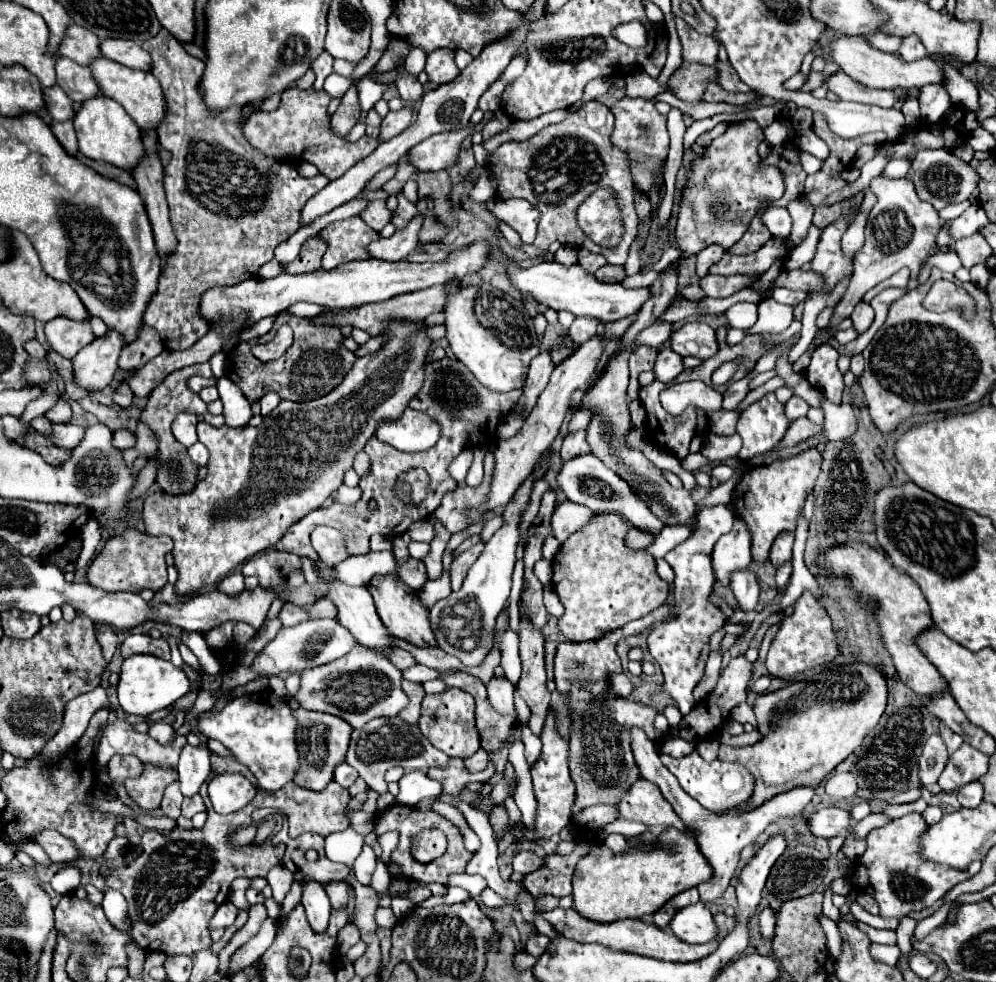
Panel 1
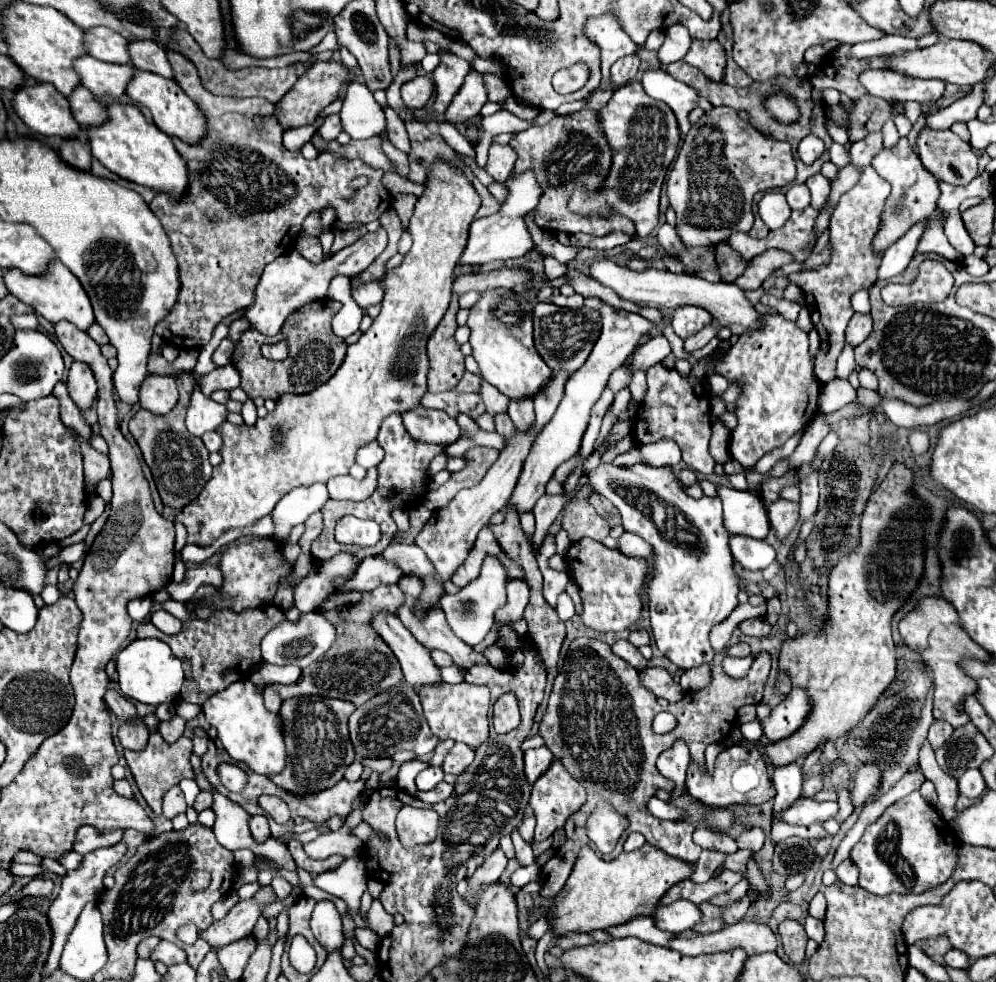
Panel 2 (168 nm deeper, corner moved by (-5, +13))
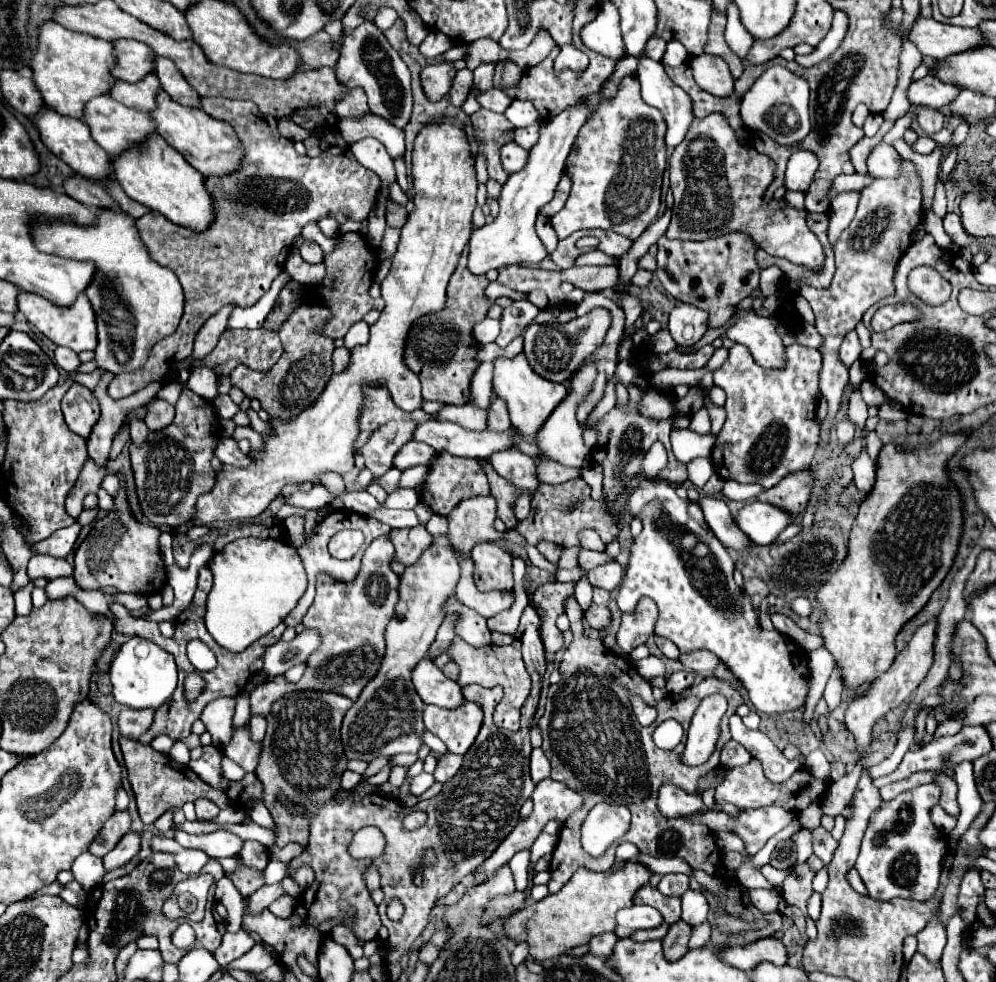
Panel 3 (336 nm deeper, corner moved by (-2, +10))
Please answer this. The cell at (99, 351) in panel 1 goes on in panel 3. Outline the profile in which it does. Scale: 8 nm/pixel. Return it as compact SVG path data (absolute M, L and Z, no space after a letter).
M74 381L62 399L62 413L70 431L88 439L94 423L100 417L100 405L88 387Z

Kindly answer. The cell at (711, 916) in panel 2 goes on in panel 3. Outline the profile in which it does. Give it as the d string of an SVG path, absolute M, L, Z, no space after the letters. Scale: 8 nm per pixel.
M678 921L670 925L666 933L666 943L664 943L664 955L666 959L680 959L688 951L688 941L692 935L692 925L686 921Z

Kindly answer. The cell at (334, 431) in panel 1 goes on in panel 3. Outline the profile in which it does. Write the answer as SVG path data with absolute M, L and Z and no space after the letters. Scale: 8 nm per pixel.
M432 121L428 123L420 135L414 141L412 151L412 177L414 177L414 211L408 215L408 221L402 227L398 249L392 257L392 267L388 277L382 281L382 299L386 301L386 307L380 313L380 319L370 327L370 339L366 345L354 347L350 355L350 363L344 371L334 373L328 381L322 395L302 413L296 417L284 421L284 419L270 419L272 431L262 437L264 447L260 451L250 451L248 457L252 463L248 467L232 467L222 465L222 469L216 473L216 483L212 491L198 497L196 503L196 515L192 517L194 525L212 525L216 521L242 521L242 519L254 519L260 513L266 511L272 499L276 499L284 485L288 483L304 483L314 481L318 483L318 477L326 471L334 471L338 475L344 475L354 469L354 441L360 433L360 417L366 405L364 387L384 387L390 391L392 401L402 407L404 411L414 411L422 407L422 393L420 393L420 379L418 375L406 365L404 361L404 349L406 349L406 337L414 325L416 319L440 311L446 303L446 285L450 281L450 275L454 273L454 267L458 265L458 259L468 245L470 231L472 231L472 211L476 207L476 169L472 161L470 147L464 137L464 127L458 121Z

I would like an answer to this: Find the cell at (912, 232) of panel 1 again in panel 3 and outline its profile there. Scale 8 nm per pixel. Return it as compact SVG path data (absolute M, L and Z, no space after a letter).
M880 143L872 149L868 157L868 173L872 177L896 179L902 173L902 157L892 145Z

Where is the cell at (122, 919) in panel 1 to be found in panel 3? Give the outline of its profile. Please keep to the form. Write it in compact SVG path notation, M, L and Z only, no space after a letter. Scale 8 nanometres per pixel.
M84 853L82 857L74 859L74 865L70 869L74 873L74 879L84 887L84 891L92 891L102 883L104 867L100 857L92 857L90 853Z

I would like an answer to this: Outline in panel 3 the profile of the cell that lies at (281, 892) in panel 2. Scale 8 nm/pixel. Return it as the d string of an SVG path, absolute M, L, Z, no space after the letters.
M280 895L268 909L278 917L288 917L294 913L294 905L296 905L296 901L290 895Z

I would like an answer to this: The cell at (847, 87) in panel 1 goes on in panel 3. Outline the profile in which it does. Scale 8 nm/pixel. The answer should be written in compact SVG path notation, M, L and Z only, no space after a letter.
M926 75L924 79L912 81L906 89L908 101L912 105L928 105L928 107L942 107L958 95L958 87L952 87L950 83L942 83L940 79L934 79L932 75Z

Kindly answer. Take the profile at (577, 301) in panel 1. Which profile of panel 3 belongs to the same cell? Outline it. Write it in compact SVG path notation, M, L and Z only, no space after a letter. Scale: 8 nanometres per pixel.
M736 309L736 321L726 329L726 337L750 349L754 361L762 367L782 367L784 343L768 317L756 315L752 309Z

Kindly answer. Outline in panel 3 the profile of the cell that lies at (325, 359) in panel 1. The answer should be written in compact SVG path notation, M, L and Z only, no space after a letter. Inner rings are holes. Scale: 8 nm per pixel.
M308 303L300 305L298 311L294 311L294 315L290 315L290 319L280 329L284 353L278 359L278 363L270 371L254 371L248 365L238 365L230 373L232 385L244 391L246 397L258 399L262 409L268 411L270 417L292 419L298 411L310 407L320 397L332 375L332 351L336 345L334 339L320 333L320 327L326 325L328 319L330 319L328 307ZM298 347L302 347L302 351L298 351Z

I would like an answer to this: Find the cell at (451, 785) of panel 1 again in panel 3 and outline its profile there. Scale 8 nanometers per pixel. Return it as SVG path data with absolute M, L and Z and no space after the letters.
M424 731L422 739L424 739L424 743L432 749L432 753L434 753L436 757L440 757L440 755L444 755L444 753L448 751L448 749L446 749L446 745L444 745L436 735L432 735L432 733L428 733L428 731Z

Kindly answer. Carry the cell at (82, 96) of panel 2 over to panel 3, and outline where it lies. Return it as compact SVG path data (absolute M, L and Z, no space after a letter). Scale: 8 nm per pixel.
M98 95L94 99L90 99L84 107L84 117L82 121L90 127L92 131L92 139L110 155L118 155L120 151L124 151L126 147L130 147L132 143L140 143L148 133L154 133L156 127L150 119L148 113L142 113L142 111L134 111L134 109L128 109L124 107L122 103L110 99L108 95Z

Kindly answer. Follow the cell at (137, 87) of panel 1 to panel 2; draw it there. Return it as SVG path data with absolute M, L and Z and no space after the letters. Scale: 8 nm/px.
M135 70L133 80L127 86L127 96L131 96L135 102L147 106L153 114L153 122L157 128L167 132L169 136L175 136L187 144L199 144L201 138L205 138L207 132L207 120L203 112L197 108L197 104L181 90L181 86L175 80L161 78L153 72Z

